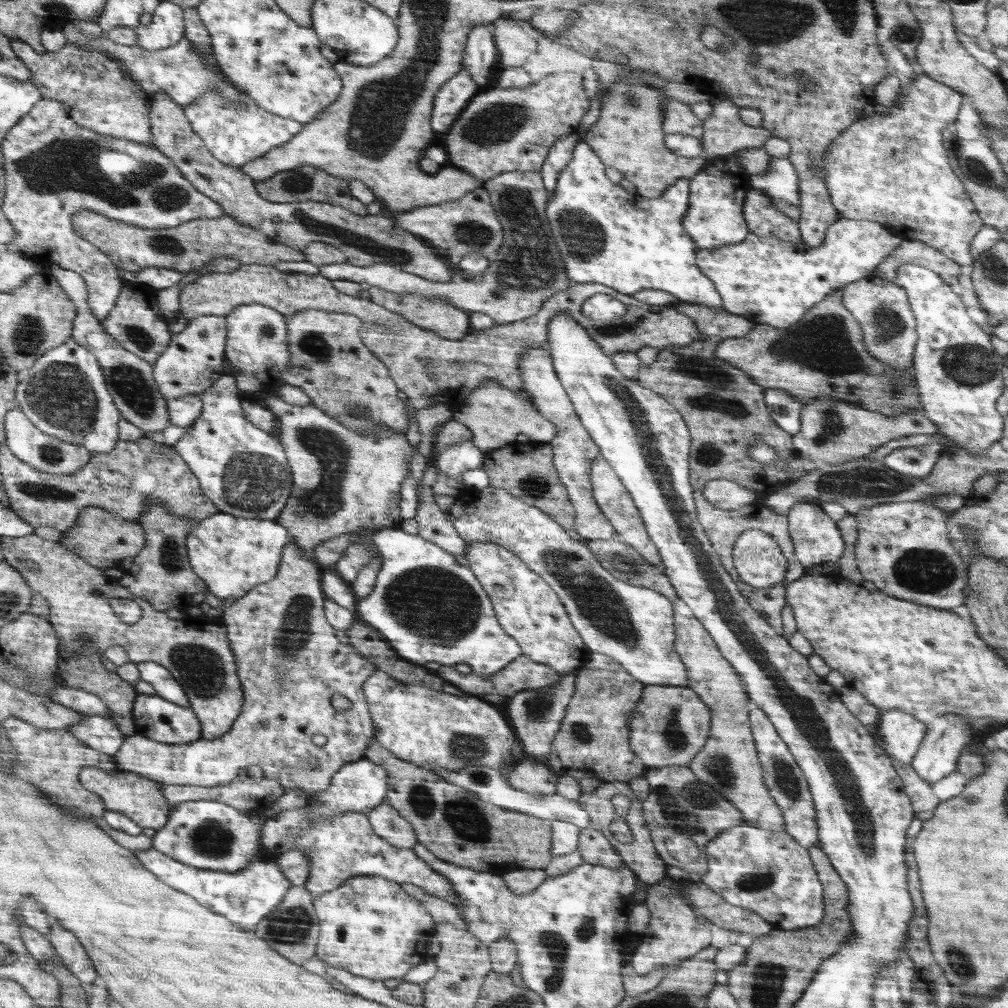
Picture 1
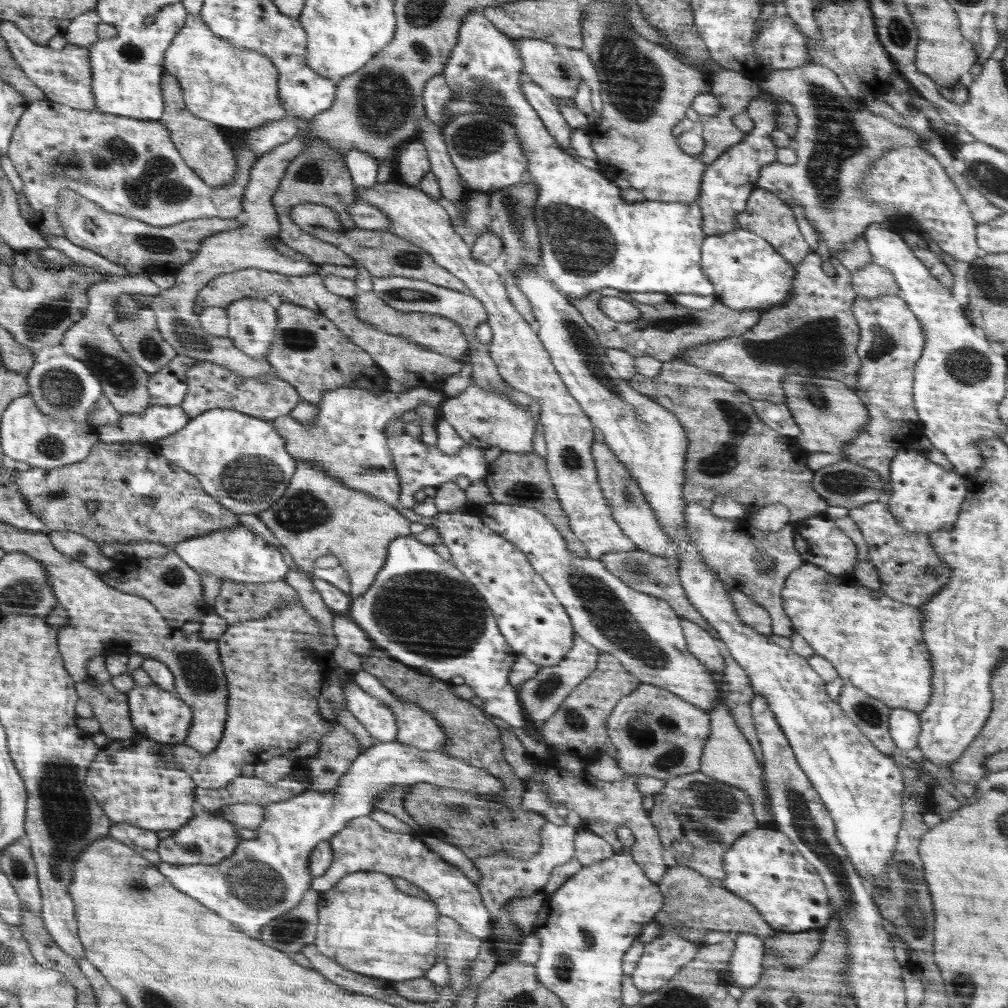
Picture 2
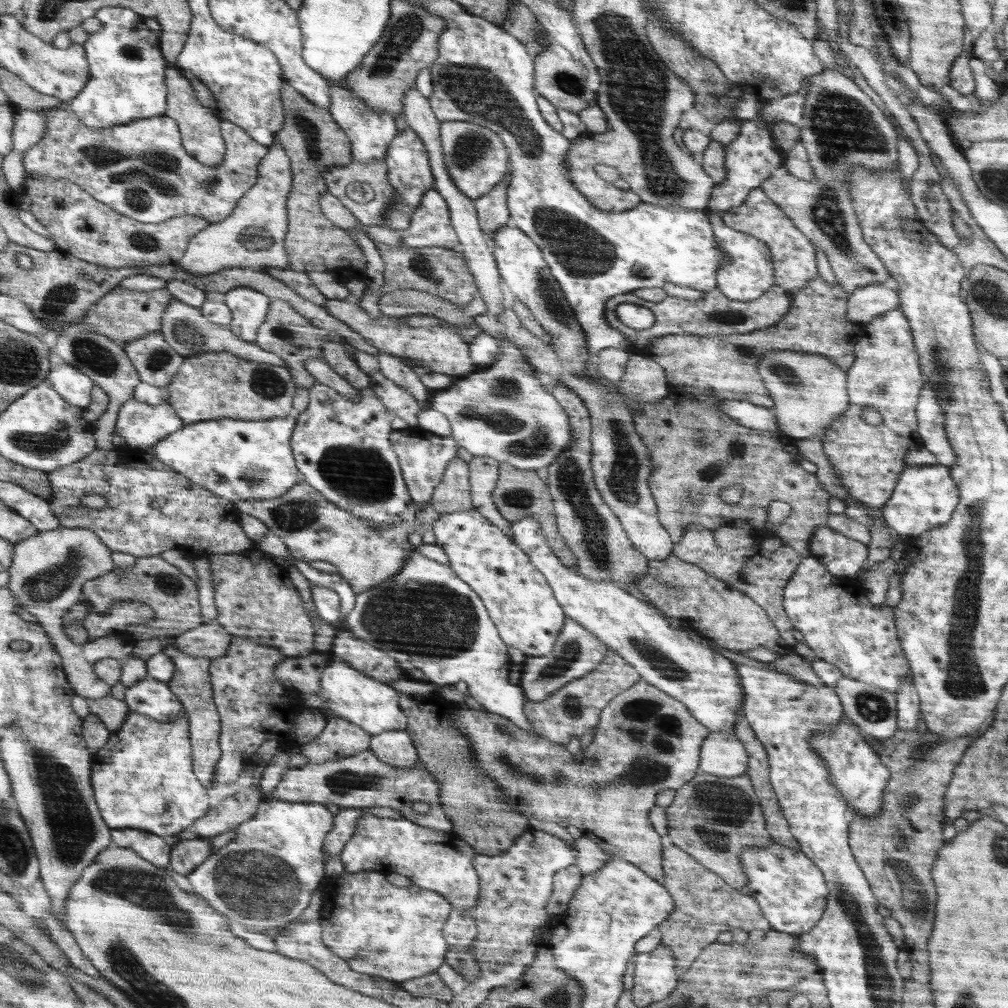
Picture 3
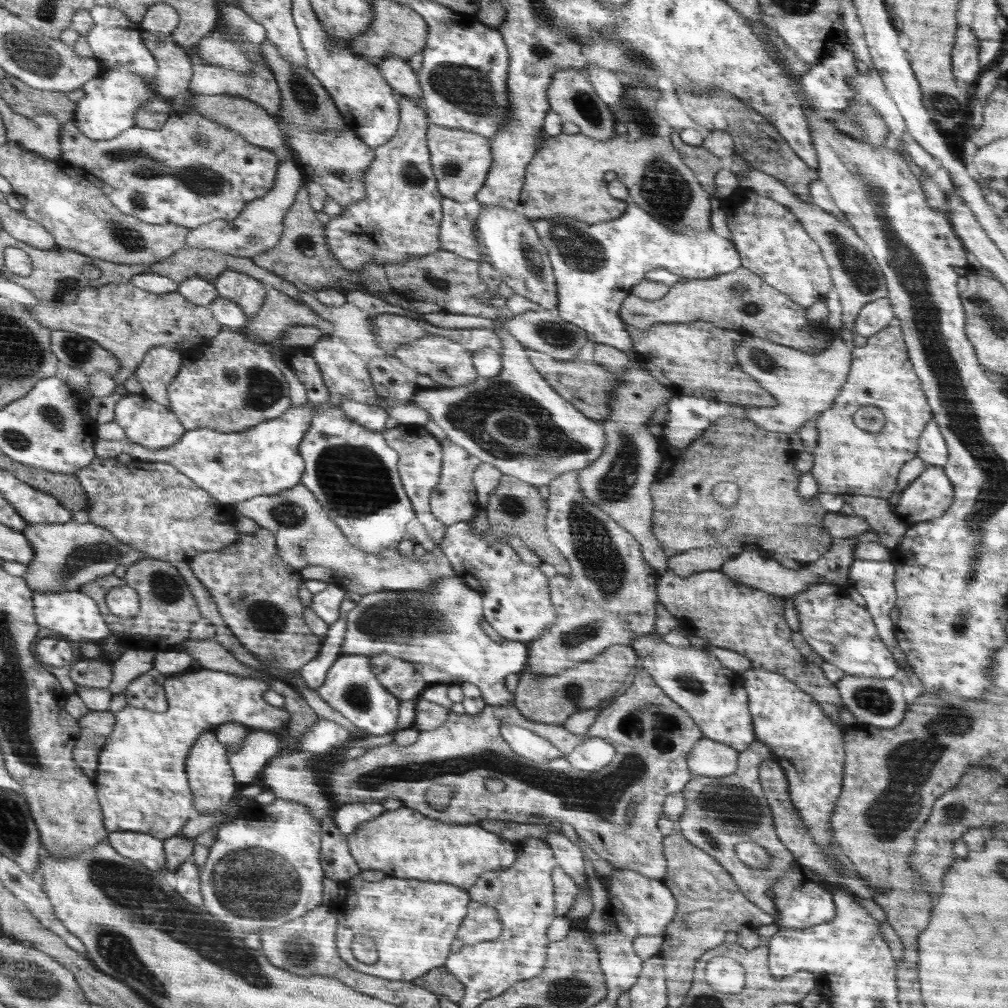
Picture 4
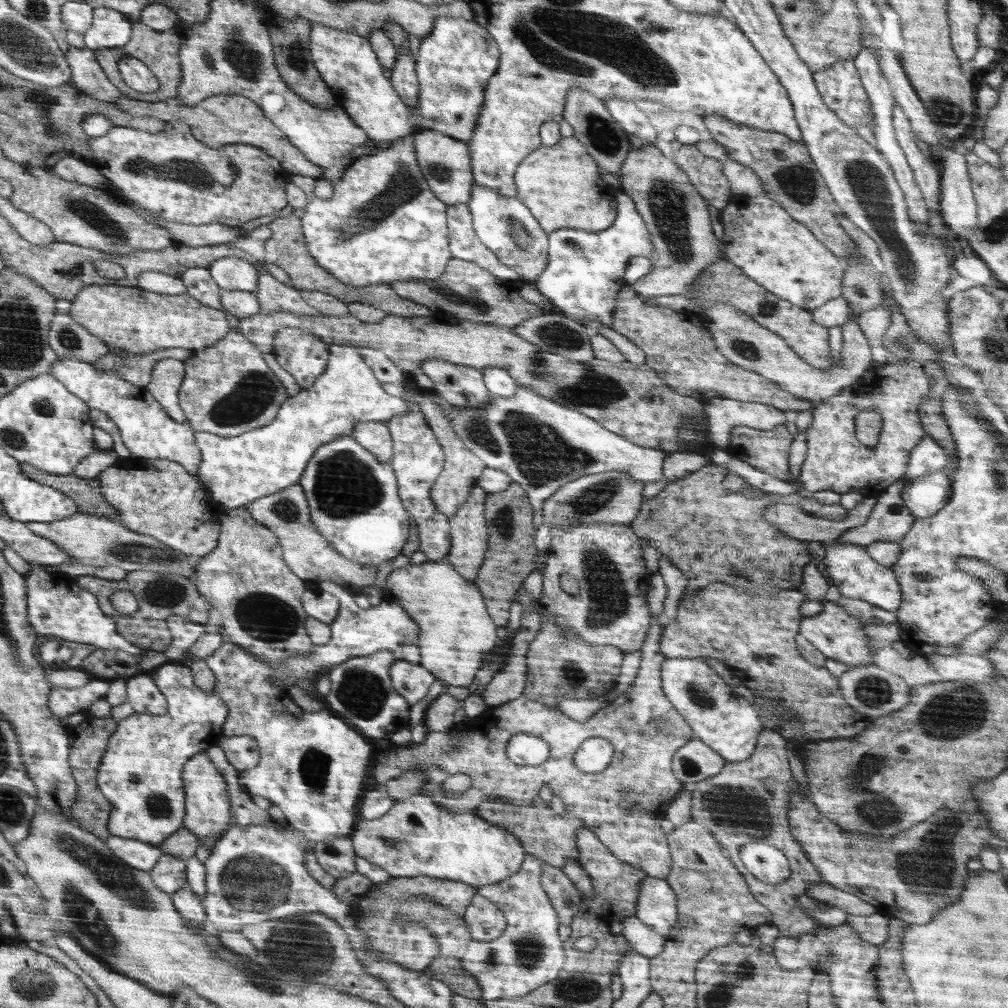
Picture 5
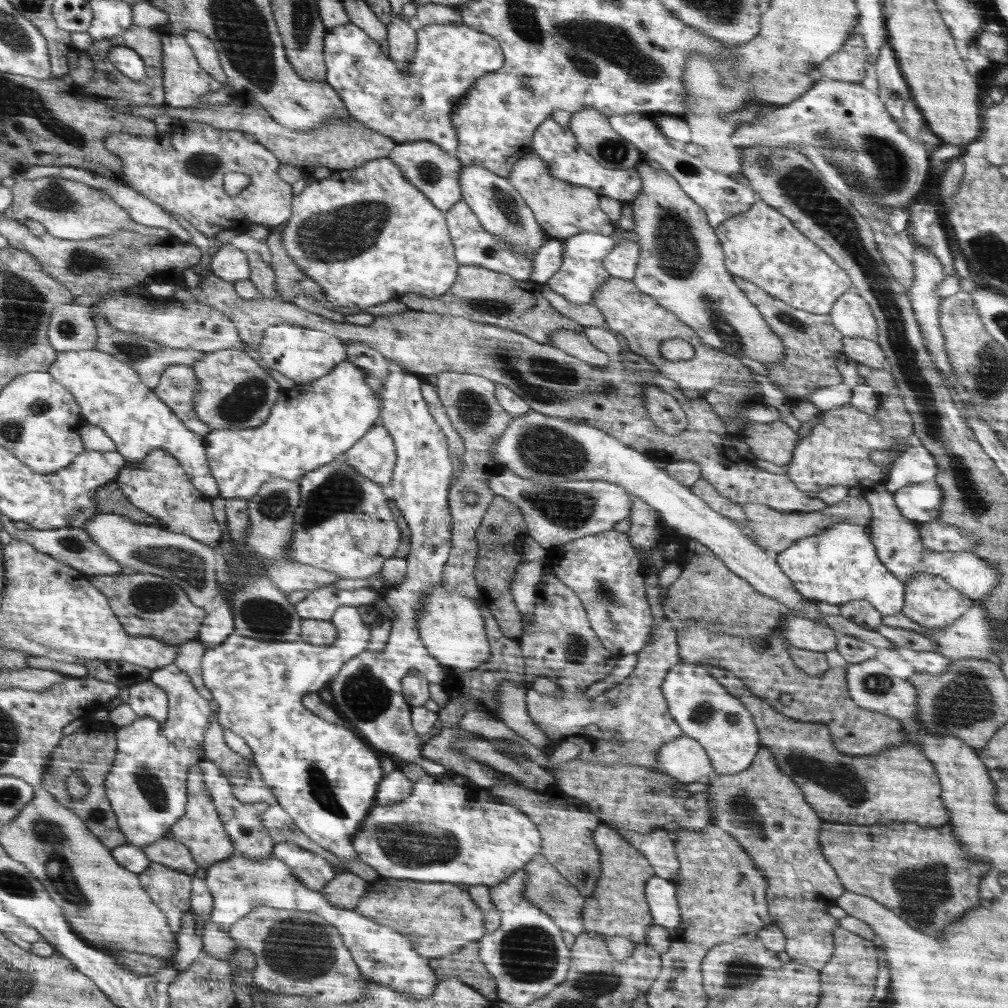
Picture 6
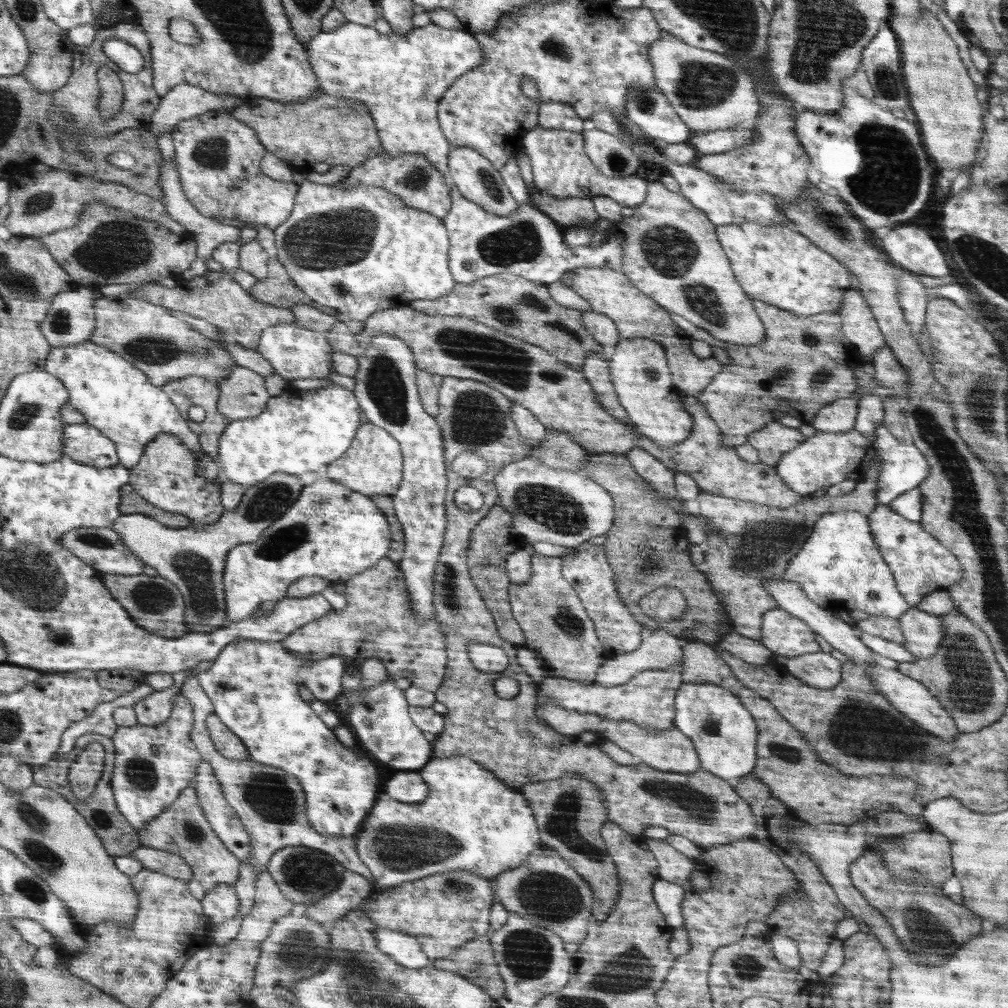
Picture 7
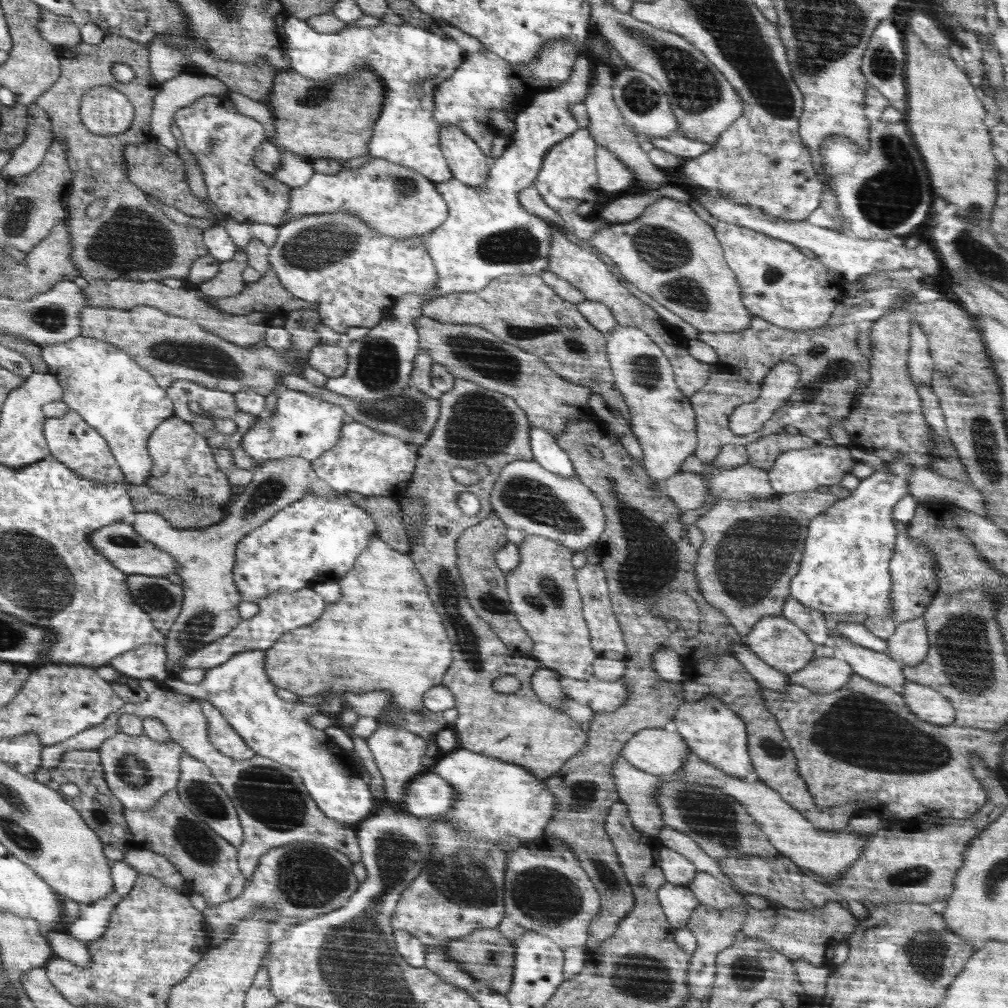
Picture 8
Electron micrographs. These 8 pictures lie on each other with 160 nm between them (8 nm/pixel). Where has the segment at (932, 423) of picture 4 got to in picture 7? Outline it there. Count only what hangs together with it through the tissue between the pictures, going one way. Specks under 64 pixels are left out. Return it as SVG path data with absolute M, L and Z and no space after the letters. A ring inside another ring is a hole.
M878 423L875 428L875 456L881 460L879 464L879 473L877 478L877 502L883 505L889 505L899 494L904 494L922 484L927 477L929 466L927 458L916 448L911 441L896 440L890 434L890 431L884 426L884 423Z

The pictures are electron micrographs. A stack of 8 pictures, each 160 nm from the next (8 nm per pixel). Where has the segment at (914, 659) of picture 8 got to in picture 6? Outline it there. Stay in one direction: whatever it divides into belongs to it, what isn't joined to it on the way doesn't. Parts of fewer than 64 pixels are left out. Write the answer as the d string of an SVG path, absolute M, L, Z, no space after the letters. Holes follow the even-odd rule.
M974 605L966 614L963 614L956 622L946 628L924 628L917 622L906 618L901 612L890 616L882 615L882 623L888 626L913 630L931 638L937 644L939 655L953 659L976 659L993 662L999 669L1002 668L1001 660L993 651L993 626L985 613L985 610Z

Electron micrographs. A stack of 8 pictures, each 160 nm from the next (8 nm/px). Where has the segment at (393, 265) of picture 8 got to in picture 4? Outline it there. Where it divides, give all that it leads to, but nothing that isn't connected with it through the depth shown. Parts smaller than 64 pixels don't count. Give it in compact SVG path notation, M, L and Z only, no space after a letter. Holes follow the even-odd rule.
M402 96L401 99L400 118L402 120L399 132L386 145L375 149L375 160L363 174L367 197L343 208L342 215L331 218L324 225L329 249L340 262L340 266L344 266L350 272L364 270L370 262L376 262L378 266L384 268L386 264L402 264L410 257L423 257L443 249L439 241L439 226L443 220L444 196L439 190L438 179L431 166L430 147L427 142L430 119L422 97L419 100L411 100L407 96Z

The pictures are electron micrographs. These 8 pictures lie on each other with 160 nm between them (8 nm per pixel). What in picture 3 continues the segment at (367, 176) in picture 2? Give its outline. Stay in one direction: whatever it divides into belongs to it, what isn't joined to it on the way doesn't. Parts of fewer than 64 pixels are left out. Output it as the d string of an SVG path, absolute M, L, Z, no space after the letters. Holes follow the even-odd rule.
M345 78L331 82L328 80L329 89L332 94L330 116L334 122L348 135L351 142L351 158L355 162L376 162L384 160L387 156L388 144L391 144L392 138L396 136L394 132L394 122L392 117L383 112L383 110L373 110L351 92L351 86L347 86Z

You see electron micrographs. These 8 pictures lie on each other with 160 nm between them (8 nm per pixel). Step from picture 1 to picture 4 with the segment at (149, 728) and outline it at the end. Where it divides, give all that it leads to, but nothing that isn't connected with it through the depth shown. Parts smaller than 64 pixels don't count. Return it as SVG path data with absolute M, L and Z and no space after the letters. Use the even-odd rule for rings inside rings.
M154 669L135 678L123 692L129 708L165 711L168 709L165 688Z

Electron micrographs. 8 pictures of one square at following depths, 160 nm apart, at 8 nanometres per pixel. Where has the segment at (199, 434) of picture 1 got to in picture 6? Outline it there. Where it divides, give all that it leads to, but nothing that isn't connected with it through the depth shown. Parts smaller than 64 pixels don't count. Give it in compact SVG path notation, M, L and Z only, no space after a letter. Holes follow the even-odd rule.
M346 358L336 363L328 374L312 382L296 385L291 390L283 389L265 424L254 428L213 430L208 433L205 436L207 462L219 485L219 496L248 500L273 478L285 478L301 485L301 479L306 473L342 457L343 453L378 423L381 414L377 392L370 388L364 378L366 375L361 367Z

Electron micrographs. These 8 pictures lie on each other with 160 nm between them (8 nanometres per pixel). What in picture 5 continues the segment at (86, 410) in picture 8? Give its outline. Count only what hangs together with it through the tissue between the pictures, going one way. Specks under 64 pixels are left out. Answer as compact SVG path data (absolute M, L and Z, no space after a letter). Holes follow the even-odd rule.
M60 358L52 365L51 374L64 383L72 394L79 395L89 410L98 410L118 426L124 446L141 462L158 458L179 462L200 484L199 462L202 451L198 445L198 434L187 422L172 419L164 411L162 404L148 392L144 386L134 386L126 382L117 372L99 370L93 364L75 358Z

